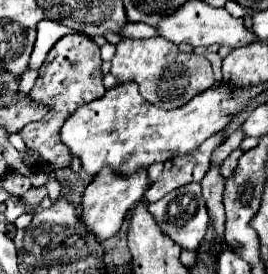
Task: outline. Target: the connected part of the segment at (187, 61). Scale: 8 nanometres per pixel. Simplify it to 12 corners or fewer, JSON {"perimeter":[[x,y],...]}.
{"perimeter":[[121,39],[111,73],[163,109],[215,83],[203,55]]}

